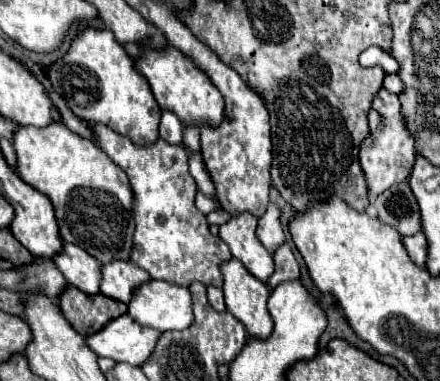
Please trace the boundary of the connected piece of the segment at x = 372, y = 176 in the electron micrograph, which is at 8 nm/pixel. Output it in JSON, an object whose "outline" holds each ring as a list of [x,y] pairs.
{"outline":[[[381,88],[375,102],[373,102],[373,108],[385,118],[385,126],[381,126],[377,132],[369,134],[369,138],[361,144],[361,154],[359,154],[361,168],[365,172],[365,184],[367,184],[371,200],[375,200],[379,194],[389,190],[391,186],[405,182],[409,178],[415,158],[417,158],[413,138],[409,136],[409,132],[403,126],[397,94],[391,94],[385,88]]]}

